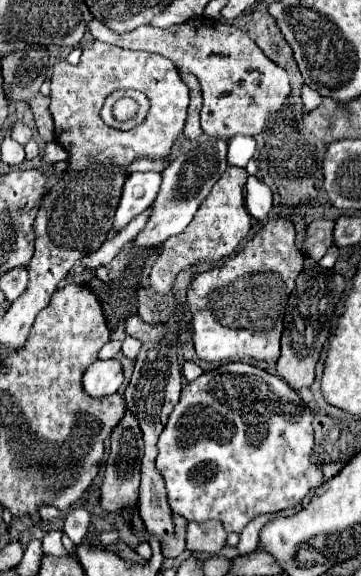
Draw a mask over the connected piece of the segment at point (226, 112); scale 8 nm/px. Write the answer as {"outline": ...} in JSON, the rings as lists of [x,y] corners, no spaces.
{"outline":[[[200,17],[168,29],[138,27],[124,35],[110,31],[100,21],[92,21],[88,29],[98,41],[126,49],[160,53],[174,63],[178,73],[196,75],[204,97],[202,131],[208,137],[230,141],[236,135],[254,137],[262,133],[272,113],[282,111],[292,93],[288,73],[278,63],[268,59],[244,31],[220,21]]]}

